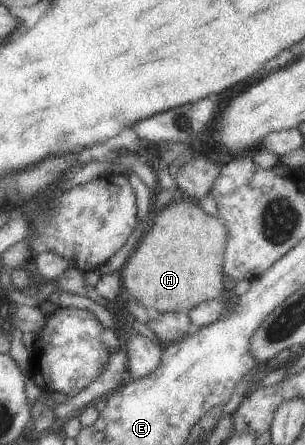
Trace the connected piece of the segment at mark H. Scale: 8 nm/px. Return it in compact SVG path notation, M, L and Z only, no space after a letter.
M183 197L180 202L169 200L164 206L162 206L162 208L151 211L147 227L142 232L142 235L138 239L136 246L134 246L134 250L129 253L129 255L125 258L123 265L118 270L124 296L136 301L138 304L146 308L150 313L187 313L191 308L198 306L198 304L201 302L217 299L220 297L220 293L224 289L224 286L221 284L221 272L226 236L227 232L224 224L218 220L218 217L206 214L206 212L204 212L204 210L202 210L200 207L200 204L196 204L192 199L185 197Z

